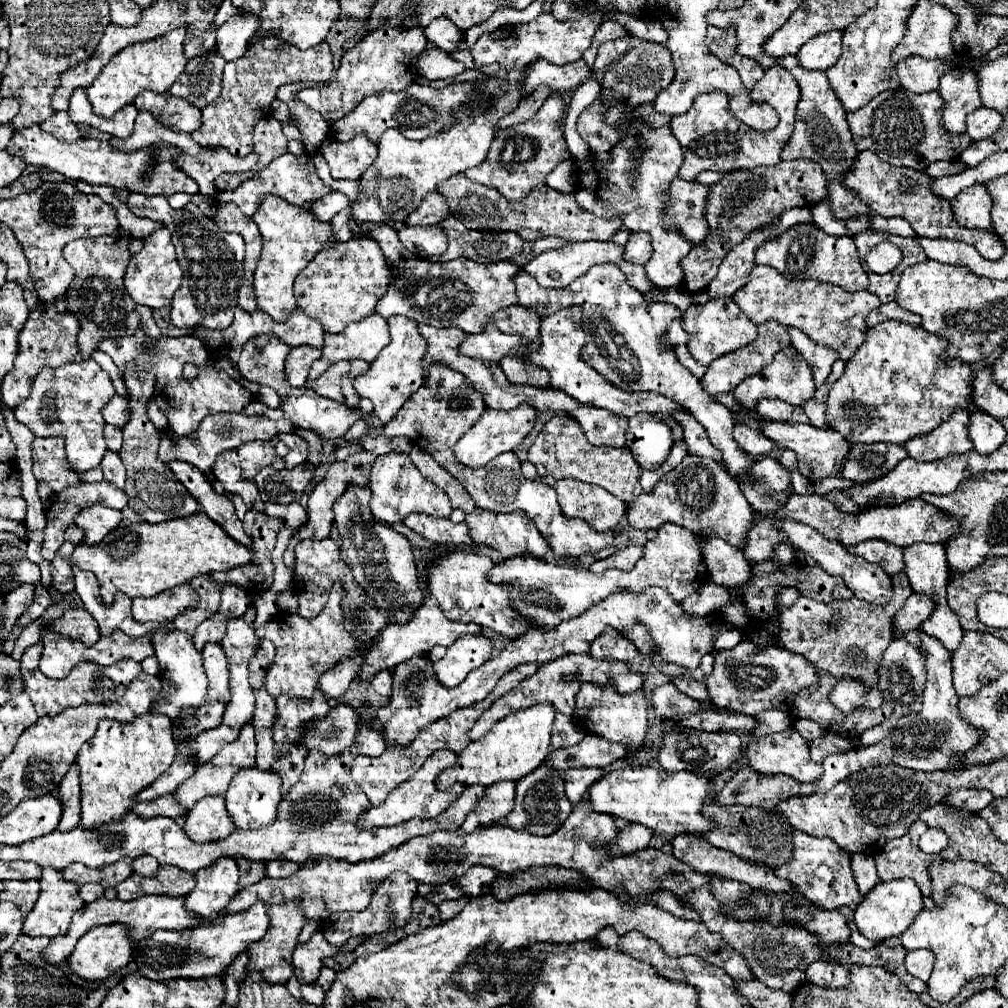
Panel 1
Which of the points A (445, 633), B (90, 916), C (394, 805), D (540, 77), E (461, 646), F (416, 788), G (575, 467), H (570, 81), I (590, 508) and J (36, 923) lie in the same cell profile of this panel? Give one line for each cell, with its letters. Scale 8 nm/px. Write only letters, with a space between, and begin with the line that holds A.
A
B
C F
D H
E
G
I
J

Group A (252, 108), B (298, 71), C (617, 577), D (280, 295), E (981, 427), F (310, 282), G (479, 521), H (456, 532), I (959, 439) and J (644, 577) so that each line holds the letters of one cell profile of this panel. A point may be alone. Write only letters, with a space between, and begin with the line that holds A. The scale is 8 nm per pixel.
A B
C J
D
E
F
G
H
I

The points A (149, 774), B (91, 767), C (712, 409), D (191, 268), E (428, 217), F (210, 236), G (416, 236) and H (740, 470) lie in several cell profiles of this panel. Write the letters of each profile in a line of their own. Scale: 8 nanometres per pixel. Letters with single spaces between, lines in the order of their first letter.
A B
C H
D F
E
G

